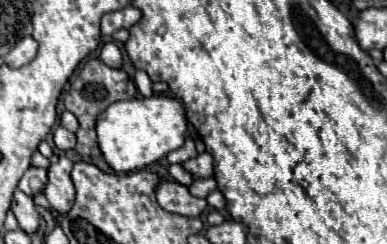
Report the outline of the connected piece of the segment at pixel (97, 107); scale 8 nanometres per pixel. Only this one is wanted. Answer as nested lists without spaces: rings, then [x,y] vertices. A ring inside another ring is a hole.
[[[92,58],[84,64],[84,68],[80,70],[80,74],[72,80],[66,96],[64,96],[64,104],[66,110],[72,112],[78,122],[80,122],[80,130],[76,132],[76,150],[84,156],[84,158],[96,158],[100,156],[100,148],[98,148],[98,140],[96,140],[96,118],[98,114],[102,114],[110,104],[118,102],[118,100],[130,100],[136,96],[136,86],[134,80],[124,72],[124,70],[116,70],[106,66],[102,60]]]

